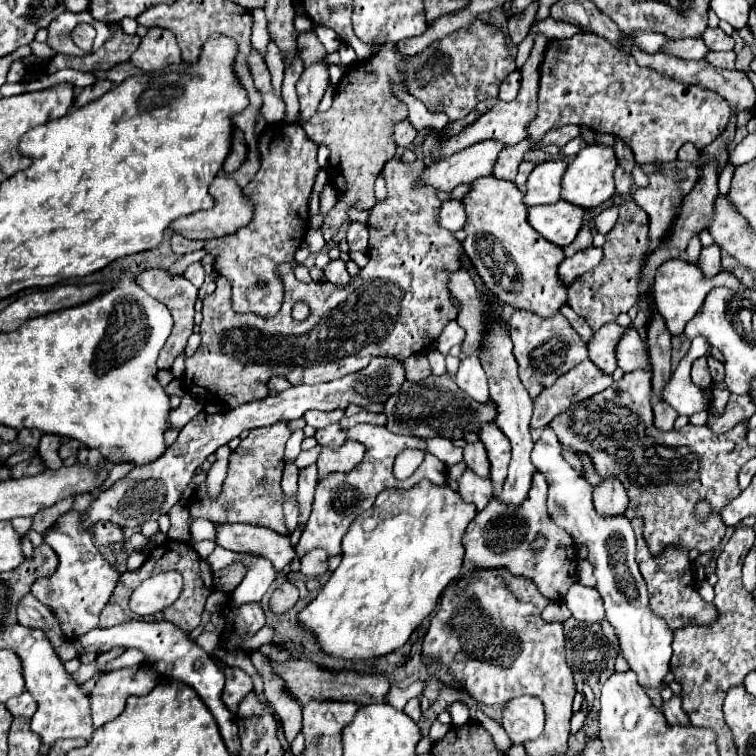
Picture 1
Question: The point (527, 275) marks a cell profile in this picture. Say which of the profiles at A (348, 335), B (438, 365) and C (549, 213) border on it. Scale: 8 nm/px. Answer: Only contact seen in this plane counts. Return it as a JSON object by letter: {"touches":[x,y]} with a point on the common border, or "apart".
{"A":{"touches":[480,177]},"B":"apart","C":{"touches":[540,233]}}

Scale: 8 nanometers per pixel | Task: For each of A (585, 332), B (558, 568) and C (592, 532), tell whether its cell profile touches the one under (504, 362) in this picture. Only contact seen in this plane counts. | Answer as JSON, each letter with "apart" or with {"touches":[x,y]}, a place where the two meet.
{"A":"apart","B":{"touches":[526,494]},"C":{"touches":[531,459]}}

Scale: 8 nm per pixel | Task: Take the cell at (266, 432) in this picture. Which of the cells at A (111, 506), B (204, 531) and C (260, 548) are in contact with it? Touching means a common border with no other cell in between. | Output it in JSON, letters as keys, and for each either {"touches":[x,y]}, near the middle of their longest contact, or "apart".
{"A":{"touches":[268,425]},"B":{"touches":[203,517]},"C":{"touches":[253,524]}}

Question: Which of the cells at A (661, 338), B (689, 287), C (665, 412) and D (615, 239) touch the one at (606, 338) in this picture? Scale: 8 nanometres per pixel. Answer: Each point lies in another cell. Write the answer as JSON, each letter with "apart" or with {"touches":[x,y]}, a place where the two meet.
{"A":"apart","B":"apart","C":"apart","D":{"touches":[603,325]}}

